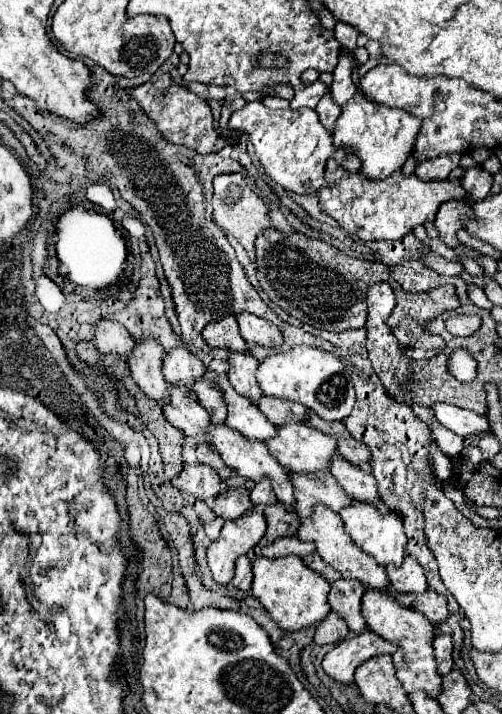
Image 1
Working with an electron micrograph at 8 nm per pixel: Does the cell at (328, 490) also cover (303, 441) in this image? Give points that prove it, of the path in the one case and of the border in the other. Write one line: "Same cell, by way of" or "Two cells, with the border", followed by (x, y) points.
Two cells, with the border (290, 472), (298, 474), (309, 474), (314, 473), (315, 471), (328, 470)

